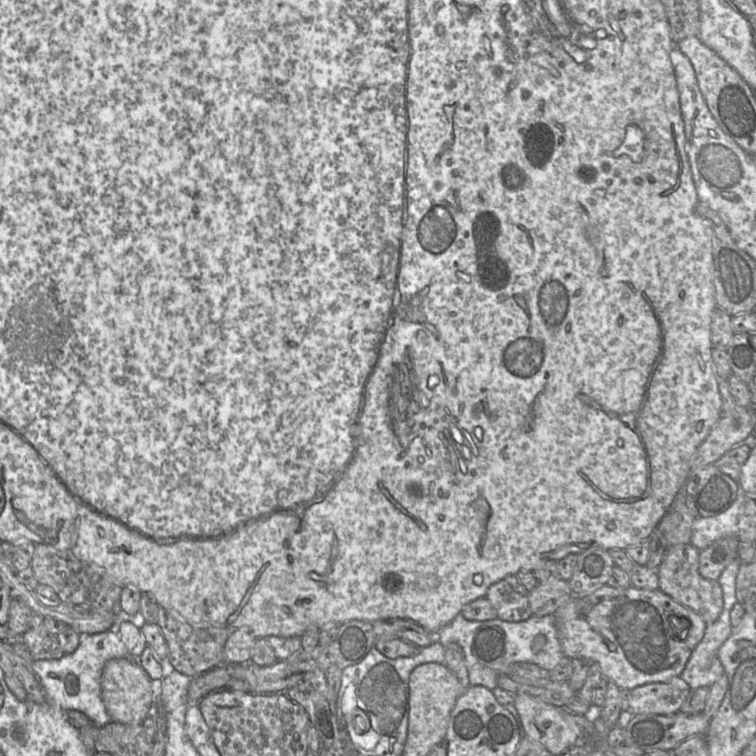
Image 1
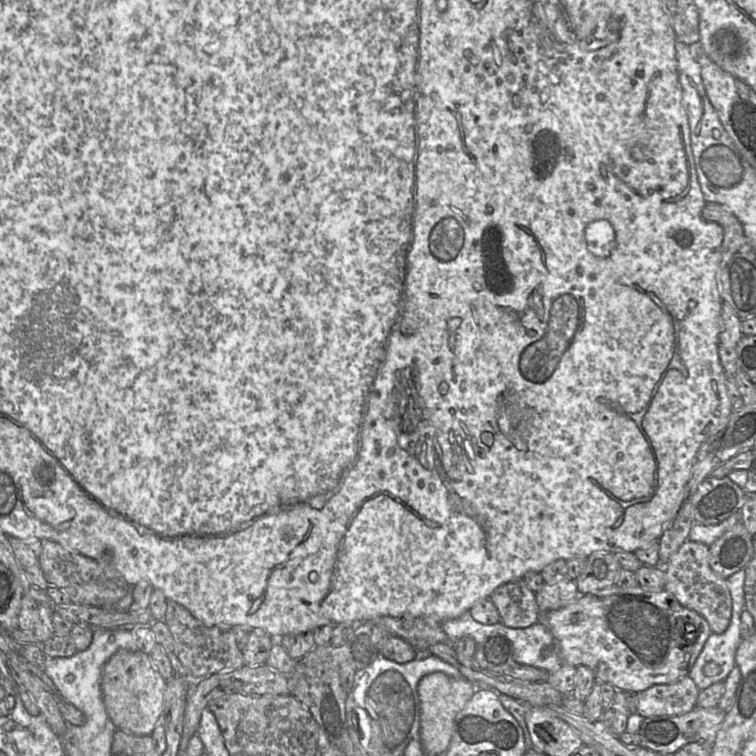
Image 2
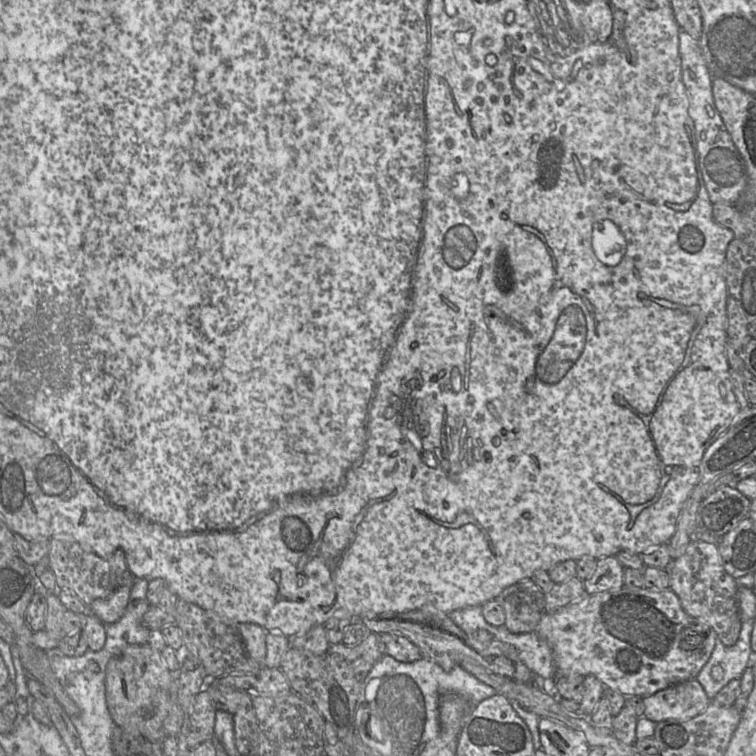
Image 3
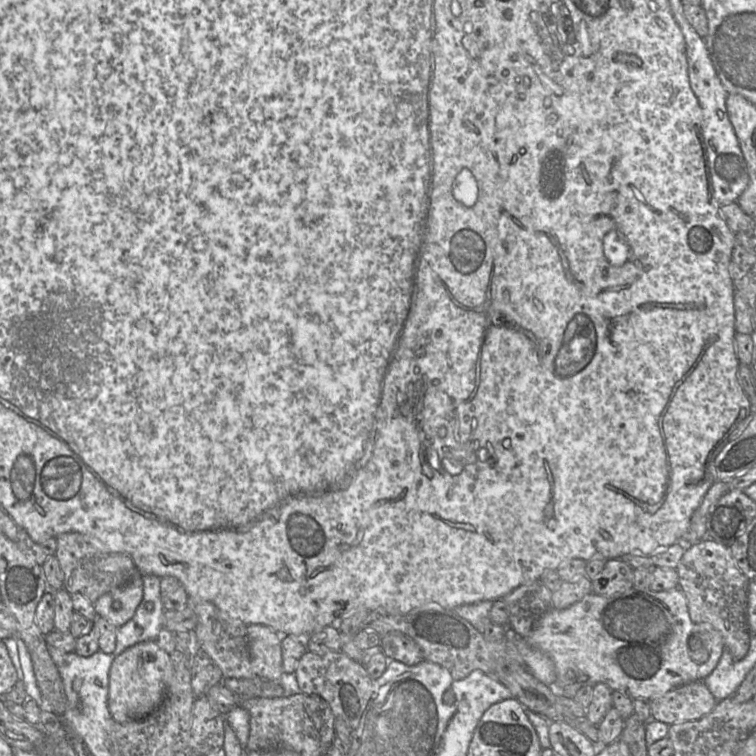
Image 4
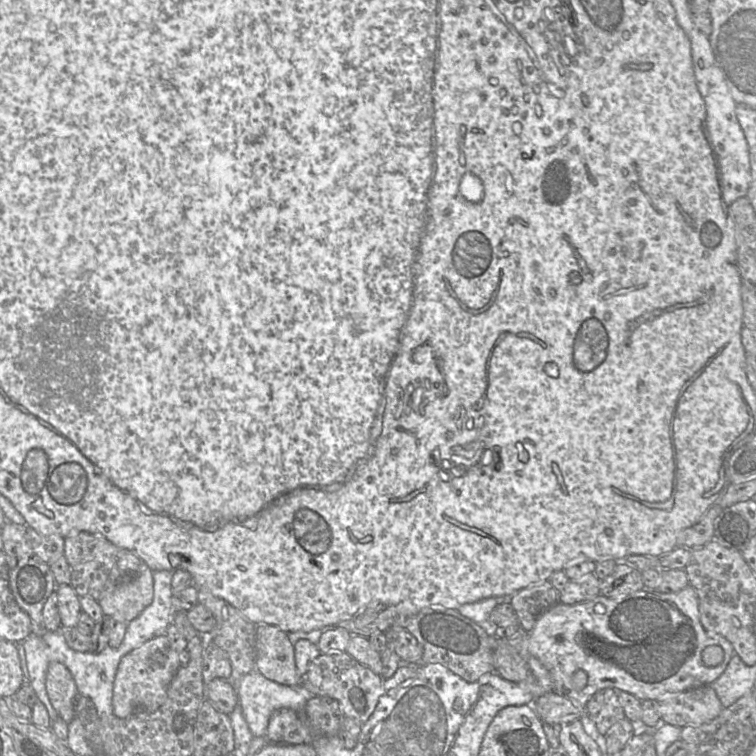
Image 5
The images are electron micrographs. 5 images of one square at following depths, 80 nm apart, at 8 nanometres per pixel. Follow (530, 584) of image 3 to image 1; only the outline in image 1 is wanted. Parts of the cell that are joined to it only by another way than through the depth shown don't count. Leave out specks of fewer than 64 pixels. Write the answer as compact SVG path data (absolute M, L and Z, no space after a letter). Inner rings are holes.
M515 575L505 576L491 584L485 597L496 610L497 618L504 621L524 621L532 616L528 591Z

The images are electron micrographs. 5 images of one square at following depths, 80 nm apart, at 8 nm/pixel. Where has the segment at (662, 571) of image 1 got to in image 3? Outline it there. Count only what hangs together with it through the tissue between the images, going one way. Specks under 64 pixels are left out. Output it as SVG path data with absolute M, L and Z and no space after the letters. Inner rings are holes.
M691 541L685 552L665 568L669 572L669 589L679 597L686 613L708 624L725 646L737 643L742 628L738 604L739 586L722 564L718 545Z

